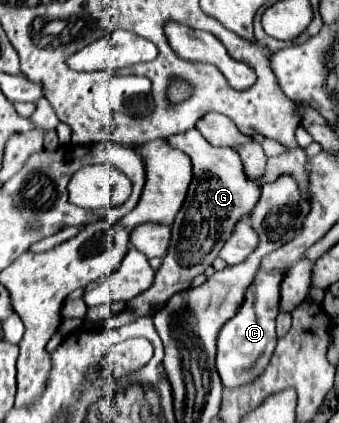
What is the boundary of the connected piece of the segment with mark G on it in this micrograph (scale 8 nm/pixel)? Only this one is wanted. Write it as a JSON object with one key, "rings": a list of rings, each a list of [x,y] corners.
{"rings":[[[188,129],[178,135],[166,137],[170,147],[178,147],[192,159],[194,179],[190,183],[186,201],[182,209],[176,215],[176,221],[172,223],[172,239],[168,253],[156,271],[154,285],[140,293],[136,299],[126,303],[126,311],[120,315],[120,325],[126,323],[126,313],[132,315],[152,315],[158,311],[174,293],[184,291],[190,287],[192,279],[200,273],[204,273],[206,267],[212,265],[216,259],[220,247],[224,245],[224,239],[228,239],[228,233],[232,233],[232,227],[238,219],[248,215],[252,207],[256,205],[256,199],[260,197],[258,181],[250,181],[244,175],[240,155],[232,151],[230,147],[214,147],[210,145],[198,129]]]}

